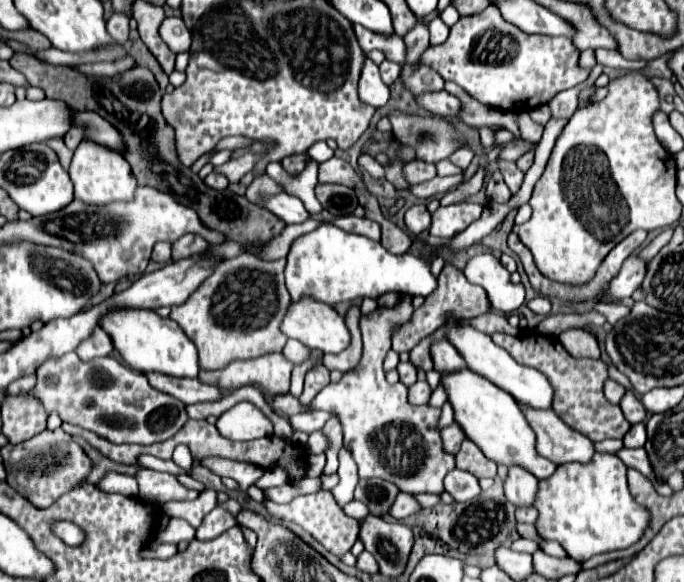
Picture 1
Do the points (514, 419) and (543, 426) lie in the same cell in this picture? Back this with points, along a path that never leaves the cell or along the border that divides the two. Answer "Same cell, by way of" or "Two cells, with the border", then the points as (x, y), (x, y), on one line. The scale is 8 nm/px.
Two cells, with the border (519, 403), (520, 410), (523, 410), (528, 424), (534, 431), (538, 454), (556, 464), (557, 467)

